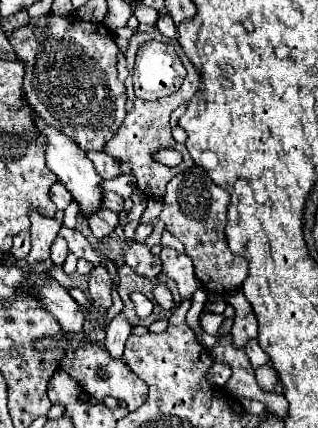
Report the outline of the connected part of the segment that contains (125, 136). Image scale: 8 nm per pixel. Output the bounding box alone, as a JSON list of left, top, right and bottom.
[105,31,199,197]

